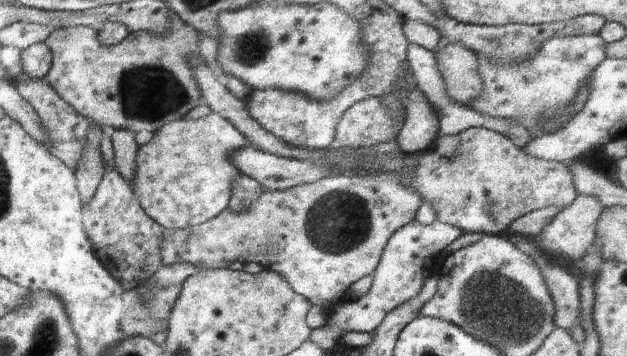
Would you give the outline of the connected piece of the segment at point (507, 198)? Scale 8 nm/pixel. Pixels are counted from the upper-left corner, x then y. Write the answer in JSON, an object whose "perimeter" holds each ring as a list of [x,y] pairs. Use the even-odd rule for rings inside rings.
{"perimeter":[[[471,127],[454,135],[438,134],[421,156],[412,154],[374,154],[370,158],[358,158],[357,167],[370,176],[404,173],[405,185],[418,192],[422,203],[429,202],[436,212],[436,220],[453,225],[463,232],[506,235],[511,223],[533,211],[558,206],[561,210],[572,205],[578,197],[575,182],[569,176],[564,162],[537,158],[527,154],[500,132]]]}

